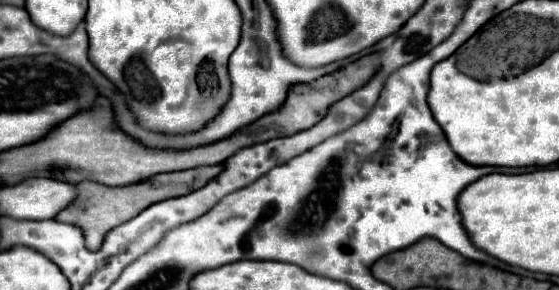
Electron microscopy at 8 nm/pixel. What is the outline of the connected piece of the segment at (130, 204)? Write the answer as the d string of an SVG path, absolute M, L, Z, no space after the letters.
M223 164L201 166L201 168L193 168L193 170L183 170L183 172L157 174L149 180L129 184L129 186L117 186L117 188L109 188L105 184L81 182L77 200L71 206L67 206L65 210L61 210L57 214L57 220L79 226L85 234L85 246L95 252L95 250L101 248L101 244L103 244L109 230L117 228L119 224L129 222L133 216L137 216L139 212L143 212L151 204L157 204L157 202L169 200L169 198L177 198L177 196L183 196L183 194L189 194L189 192L195 192L195 190L203 188L209 180L213 180L221 172L223 172Z

